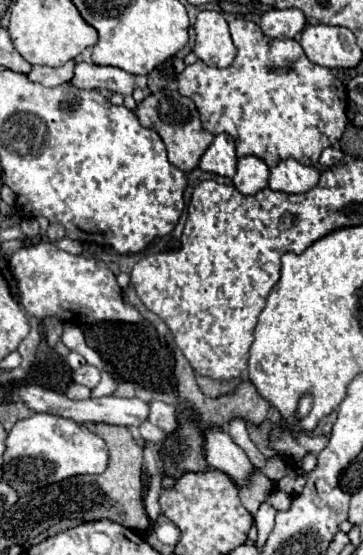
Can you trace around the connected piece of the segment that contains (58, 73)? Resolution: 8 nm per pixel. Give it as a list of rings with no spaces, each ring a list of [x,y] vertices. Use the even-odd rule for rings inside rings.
[[[74,60],[66,62],[66,64],[60,66],[60,68],[34,66],[32,72],[28,74],[28,78],[34,80],[34,82],[40,82],[40,84],[44,84],[44,86],[58,86],[58,84],[64,84],[64,82],[70,82],[70,80],[72,80],[72,76],[74,76],[74,66],[76,66]]]

